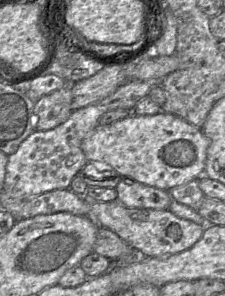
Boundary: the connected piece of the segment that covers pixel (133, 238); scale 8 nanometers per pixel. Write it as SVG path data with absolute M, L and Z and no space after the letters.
M88 200L90 212L87 217L98 226L114 232L142 257L161 258L183 252L191 248L204 232L205 226L181 219L168 209L129 208L117 200L111 202Z

